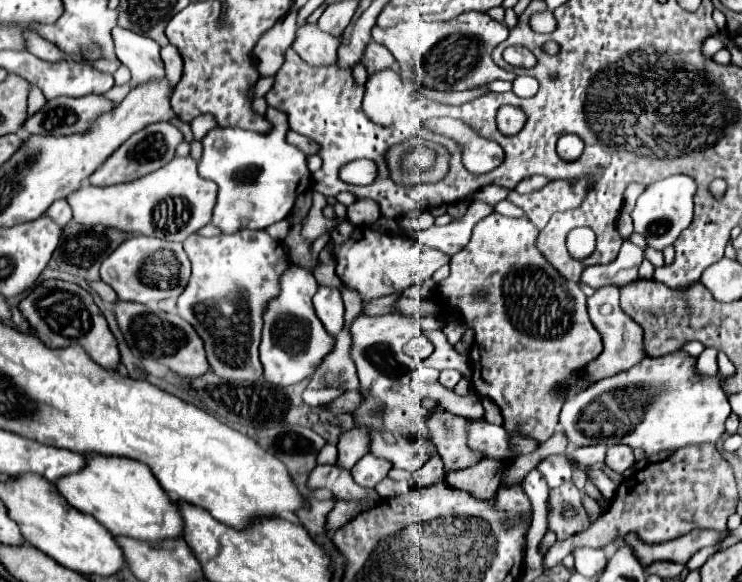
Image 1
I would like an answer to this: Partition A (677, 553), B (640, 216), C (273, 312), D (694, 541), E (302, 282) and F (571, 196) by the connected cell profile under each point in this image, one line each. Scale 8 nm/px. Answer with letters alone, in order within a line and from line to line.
A D
B
C E
F

